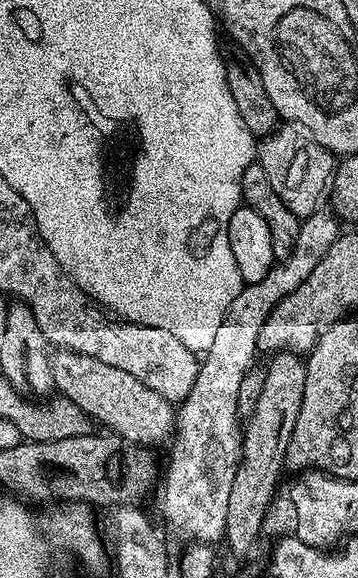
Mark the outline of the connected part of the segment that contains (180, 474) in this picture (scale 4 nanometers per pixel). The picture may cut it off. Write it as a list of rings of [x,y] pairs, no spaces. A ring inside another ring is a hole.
[[[317,212],[303,219],[298,232],[298,244],[294,246],[294,252],[283,264],[273,265],[272,270],[262,280],[249,282],[241,289],[238,296],[230,304],[222,324],[218,328],[214,341],[210,348],[203,355],[200,371],[194,380],[194,388],[190,396],[186,396],[183,402],[179,403],[174,427],[174,439],[176,443],[172,446],[172,459],[168,462],[168,471],[163,471],[162,486],[164,482],[164,495],[160,498],[160,510],[164,513],[164,522],[168,530],[180,542],[184,544],[216,544],[224,537],[226,532],[226,508],[230,504],[230,487],[234,485],[234,476],[238,472],[240,463],[240,444],[242,441],[242,414],[240,418],[240,389],[244,386],[244,377],[252,370],[256,362],[256,354],[260,350],[258,334],[262,332],[262,326],[274,312],[274,308],[310,272],[314,272],[318,260],[330,252],[330,244],[339,238],[342,233],[342,226],[331,213]]]

